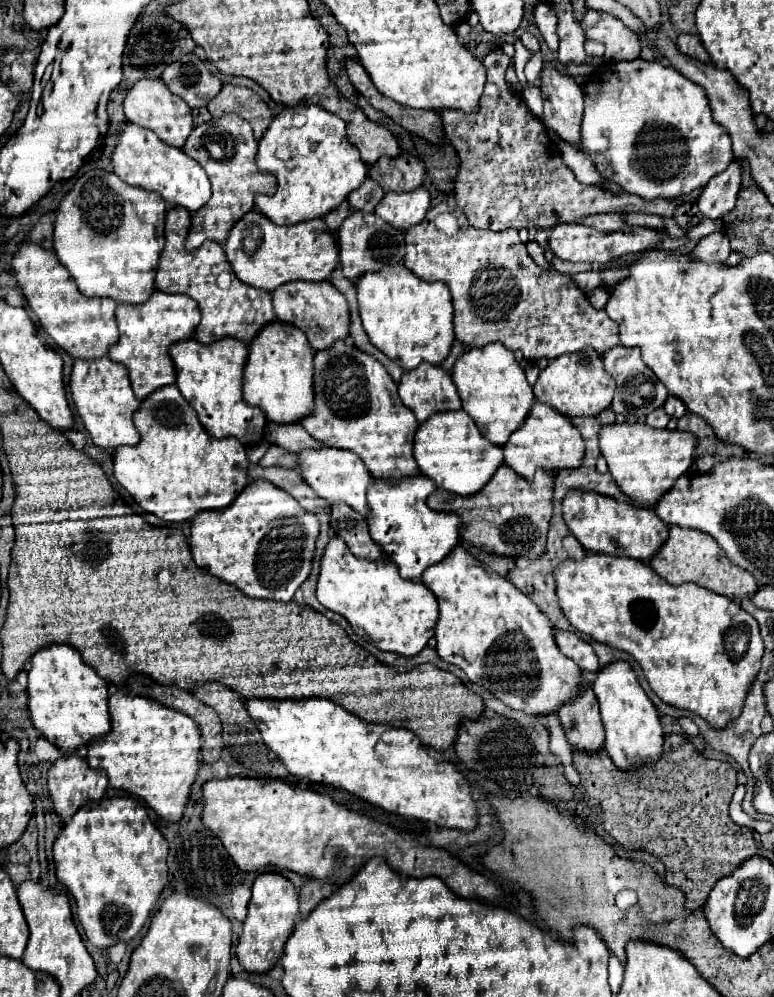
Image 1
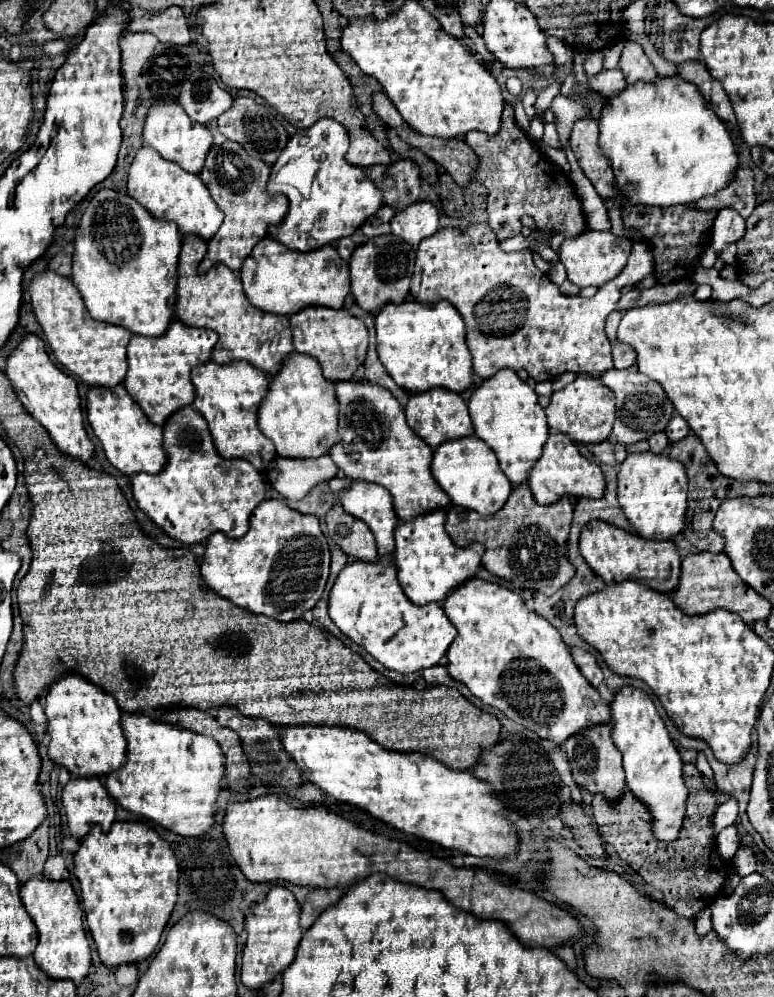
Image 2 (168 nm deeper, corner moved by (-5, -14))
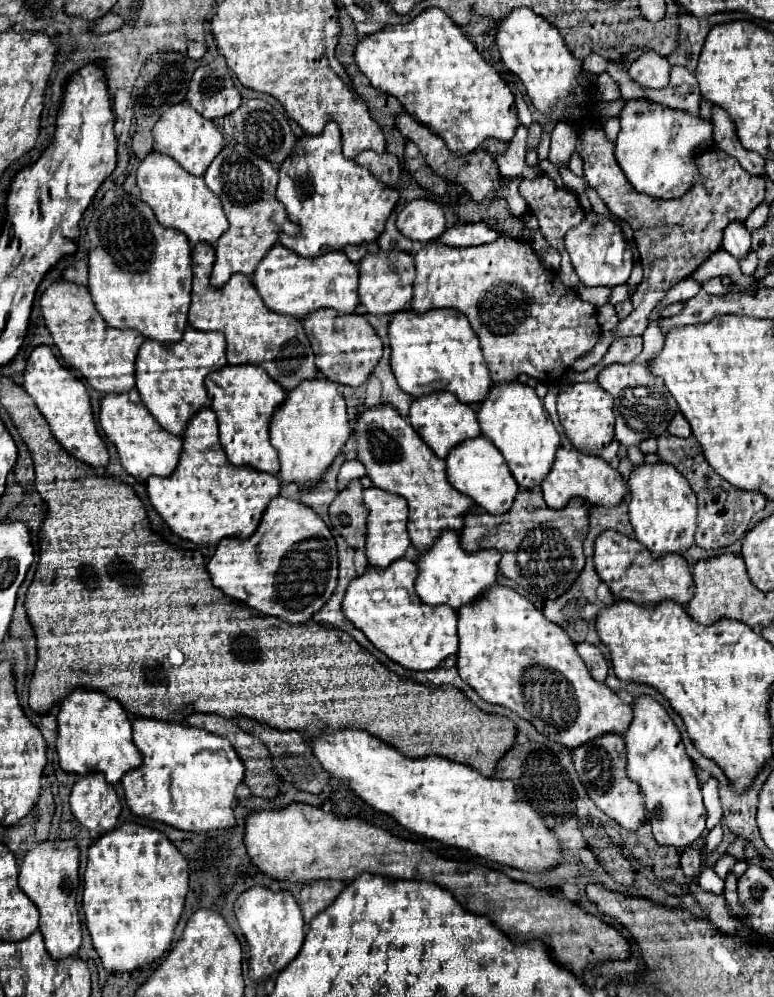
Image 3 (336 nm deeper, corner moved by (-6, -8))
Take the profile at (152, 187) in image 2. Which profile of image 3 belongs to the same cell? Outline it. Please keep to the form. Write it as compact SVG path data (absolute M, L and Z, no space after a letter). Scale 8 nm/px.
M150 153L138 167L138 187L142 191L142 201L148 203L162 227L178 229L190 241L196 243L216 243L218 237L228 229L228 219L224 215L222 203L206 187L202 177L190 175L174 159L160 153Z

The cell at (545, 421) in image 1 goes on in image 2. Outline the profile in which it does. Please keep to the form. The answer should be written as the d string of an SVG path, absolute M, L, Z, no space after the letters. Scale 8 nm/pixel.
M553 433L553 435L549 435L549 439L543 447L541 459L537 459L537 465L531 467L527 485L531 487L537 503L551 505L561 495L599 499L603 495L603 489L605 489L605 479L603 479L599 465L593 461L587 461L579 453L579 447L565 433Z

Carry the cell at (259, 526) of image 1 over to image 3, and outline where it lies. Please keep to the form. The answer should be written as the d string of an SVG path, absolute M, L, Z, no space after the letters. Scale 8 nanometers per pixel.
M274 497L252 537L246 541L228 537L218 543L218 549L208 563L208 573L212 577L212 583L220 587L228 597L242 601L264 615L274 615L282 621L302 625L308 623L312 615L326 605L338 585L336 541L326 523L308 505L294 499Z

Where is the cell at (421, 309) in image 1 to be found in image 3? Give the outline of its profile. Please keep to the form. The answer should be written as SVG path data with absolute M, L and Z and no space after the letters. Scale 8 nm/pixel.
M434 309L424 315L416 315L414 311L400 311L392 317L388 337L394 377L398 385L412 397L422 397L434 391L450 391L458 397L458 401L472 405L482 403L490 391L492 379L478 337L460 311Z

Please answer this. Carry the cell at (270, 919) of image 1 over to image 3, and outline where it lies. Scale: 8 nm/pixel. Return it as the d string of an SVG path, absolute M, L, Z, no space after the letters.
M252 887L236 899L234 915L250 949L248 977L252 981L262 981L280 973L298 955L304 943L304 919L292 893L274 893L264 887Z

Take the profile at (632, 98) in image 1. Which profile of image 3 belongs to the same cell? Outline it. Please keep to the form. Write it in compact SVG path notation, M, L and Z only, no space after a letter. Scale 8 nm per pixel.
M626 101L618 119L620 133L616 139L616 161L632 187L656 199L682 197L698 179L694 149L698 145L714 145L712 123L652 101Z

